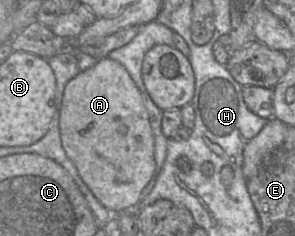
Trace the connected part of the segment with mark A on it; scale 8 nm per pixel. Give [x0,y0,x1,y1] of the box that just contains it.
[59,58,155,214]

